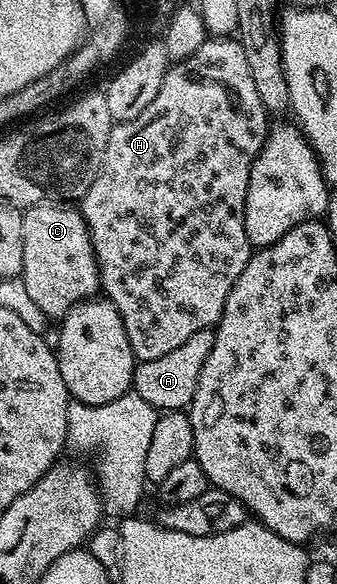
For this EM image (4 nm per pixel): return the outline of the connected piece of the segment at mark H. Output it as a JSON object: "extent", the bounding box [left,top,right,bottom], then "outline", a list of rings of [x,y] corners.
{"extent":[78,37,270,361],"outline":[[[208,37],[198,49],[198,53],[173,62],[169,66],[162,89],[158,89],[154,101],[150,101],[150,105],[146,105],[146,109],[142,109],[138,117],[122,121],[110,129],[100,172],[98,177],[94,177],[94,185],[90,185],[90,189],[86,189],[84,198],[79,200],[78,210],[90,229],[103,294],[112,302],[114,309],[118,309],[118,317],[122,317],[122,325],[126,325],[126,337],[130,337],[130,349],[136,354],[137,360],[154,361],[154,357],[171,353],[189,337],[194,337],[194,333],[215,328],[216,322],[222,317],[226,297],[230,297],[234,281],[242,277],[242,269],[247,265],[248,258],[252,256],[254,250],[244,228],[244,202],[252,161],[256,157],[258,145],[263,144],[268,138],[270,130],[268,119],[270,112],[262,105],[258,89],[254,89],[254,77],[250,73],[250,65],[246,65],[246,53],[239,38]]]}

